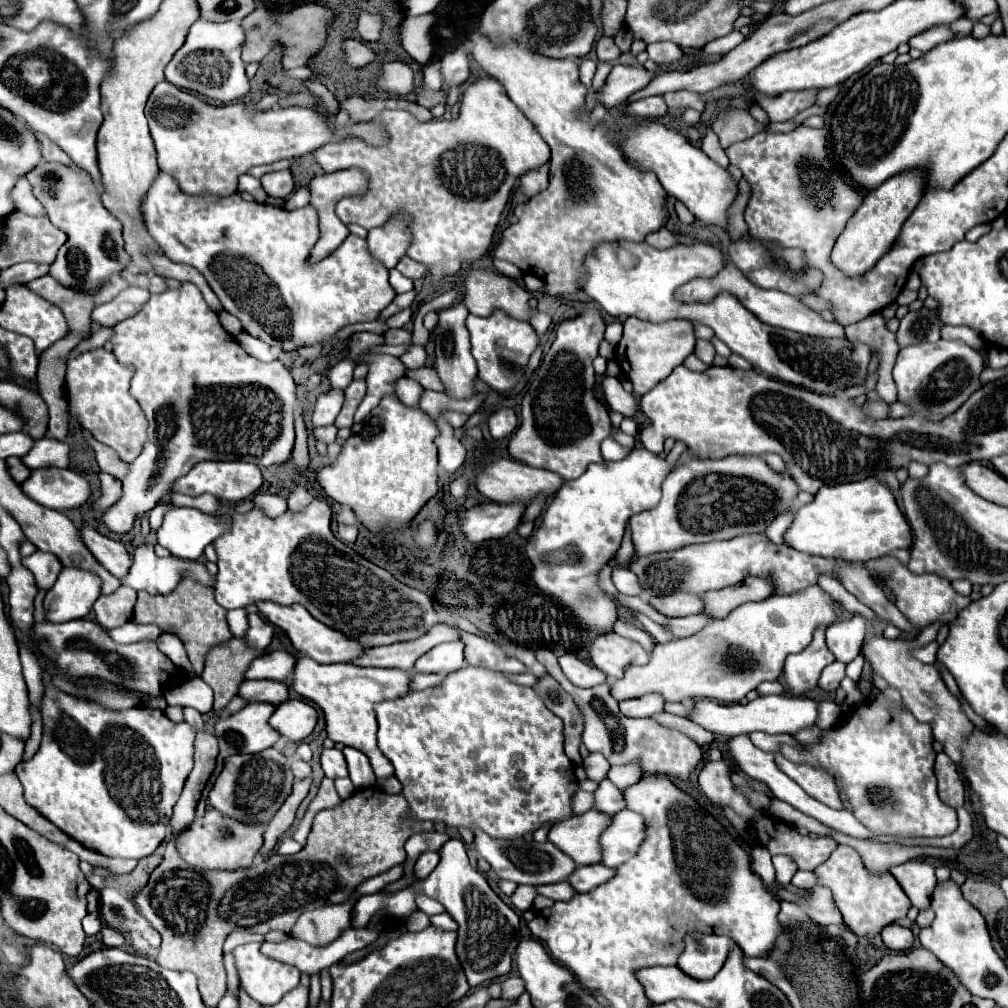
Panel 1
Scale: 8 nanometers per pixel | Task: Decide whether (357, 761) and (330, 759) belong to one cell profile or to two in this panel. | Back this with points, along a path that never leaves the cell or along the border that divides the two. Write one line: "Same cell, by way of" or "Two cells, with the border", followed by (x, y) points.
Two cells, with the border (343, 751), (348, 766), (348, 777)

